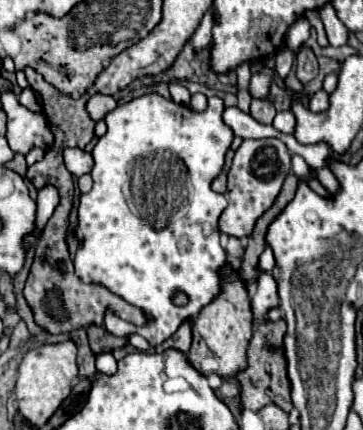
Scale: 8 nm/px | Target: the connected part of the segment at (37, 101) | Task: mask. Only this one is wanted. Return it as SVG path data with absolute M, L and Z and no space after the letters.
M25 87L21 91L21 97L19 97L19 103L31 111L41 111L41 97L31 89L31 87Z

